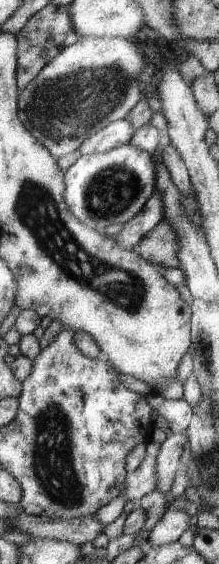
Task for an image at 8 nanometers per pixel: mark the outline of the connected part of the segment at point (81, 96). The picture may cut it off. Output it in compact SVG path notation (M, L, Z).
M80 38L63 49L17 97L18 117L24 127L56 158L76 151L85 138L94 135L116 120L124 120L128 112L143 98L138 81L144 56L138 46L126 38Z

